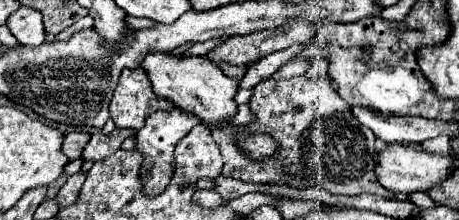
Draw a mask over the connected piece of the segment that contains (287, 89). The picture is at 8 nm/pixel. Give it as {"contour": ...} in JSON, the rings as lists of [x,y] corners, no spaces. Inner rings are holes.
{"contour":[[[306,74],[302,76],[294,76],[294,78],[268,78],[262,80],[260,84],[254,86],[254,94],[248,102],[252,114],[254,114],[254,122],[250,124],[242,124],[242,126],[222,126],[222,128],[212,128],[212,136],[220,148],[220,154],[224,158],[224,168],[222,174],[242,180],[242,182],[252,182],[252,184],[280,184],[280,186],[290,186],[290,188],[298,188],[298,190],[306,190],[306,188],[324,188],[330,194],[362,194],[362,192],[370,192],[382,198],[390,198],[392,194],[380,186],[378,176],[374,174],[374,166],[376,166],[376,136],[372,130],[366,130],[366,126],[362,126],[354,114],[350,114],[350,104],[338,94],[334,82],[328,78],[326,82],[322,80],[308,80]],[[246,130],[248,134],[270,134],[270,138],[274,138],[278,142],[278,154],[272,154],[270,158],[264,158],[262,162],[254,162],[252,158],[246,158],[246,154],[242,154],[242,150],[238,150],[238,142],[234,142],[234,138],[238,138],[238,134]]]}

